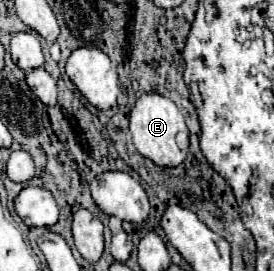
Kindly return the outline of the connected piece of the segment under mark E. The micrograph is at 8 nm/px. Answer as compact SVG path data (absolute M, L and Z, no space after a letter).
M155 92L143 94L133 106L129 120L131 120L131 134L137 152L149 158L151 162L155 162L157 166L169 166L169 168L179 166L189 154L189 130L185 126L183 114L169 98Z

